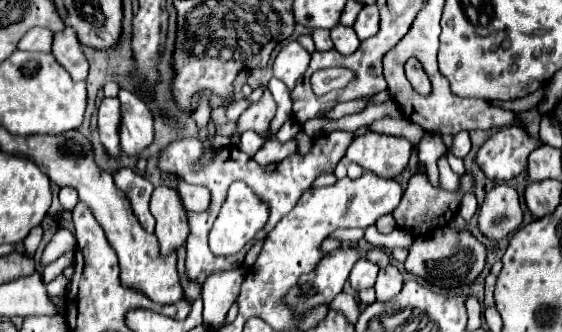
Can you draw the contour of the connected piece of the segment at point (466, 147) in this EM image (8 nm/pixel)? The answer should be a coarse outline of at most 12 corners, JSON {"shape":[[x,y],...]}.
{"shape":[[470,134],[454,136],[454,154],[464,158],[470,152]]}

